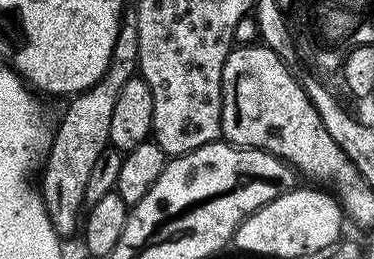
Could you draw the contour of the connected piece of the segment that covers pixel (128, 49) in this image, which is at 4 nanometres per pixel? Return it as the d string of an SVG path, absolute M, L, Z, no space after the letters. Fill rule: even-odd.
M135 20L123 22L118 31L118 39L114 43L112 61L108 69L90 88L77 93L64 109L60 117L60 126L55 126L52 134L52 144L42 161L44 174L38 181L38 192L44 201L46 215L54 227L54 231L62 239L77 236L82 225L82 214L86 209L84 196L86 182L90 179L90 170L94 167L98 155L109 148L110 121L114 114L114 105L128 80L137 76L138 66L138 31Z

